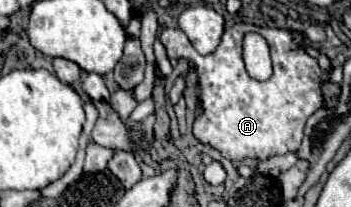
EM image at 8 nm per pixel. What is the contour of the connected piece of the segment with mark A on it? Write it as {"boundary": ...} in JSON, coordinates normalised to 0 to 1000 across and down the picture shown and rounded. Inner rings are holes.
{"boundary":[[[672,111],[667,130],[644,140],[627,217],[615,227],[610,256],[598,266],[570,266],[541,198],[524,179],[519,150],[490,150],[490,140],[462,140],[456,150],[456,198],[473,217],[479,275],[484,285],[530,285],[558,324],[558,353],[570,372],[570,488],[575,488],[575,556],[558,565],[553,585],[553,652],[564,681],[610,710],[615,729],[632,739],[632,758],[655,778],[689,778],[689,768],[758,768],[786,739],[821,739],[821,729],[849,729],[860,691],[860,633],[872,604],[872,575],[917,517],[917,440],[912,440],[912,324],[895,275],[883,266],[855,266],[849,275],[849,169],[815,140],[729,130],[707,111]],[[701,159],[741,159],[758,179],[769,217],[769,266],[781,295],[781,362],[764,391],[729,391],[707,362],[689,285],[689,198]]]}

